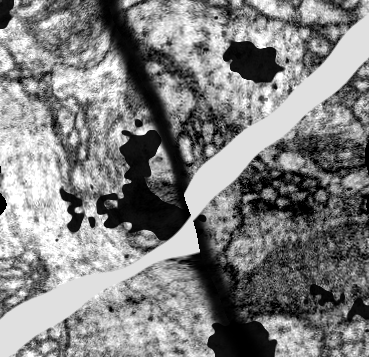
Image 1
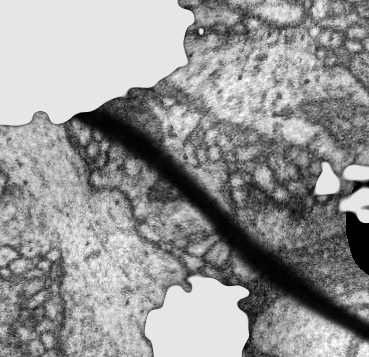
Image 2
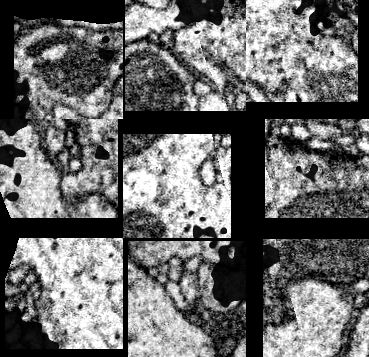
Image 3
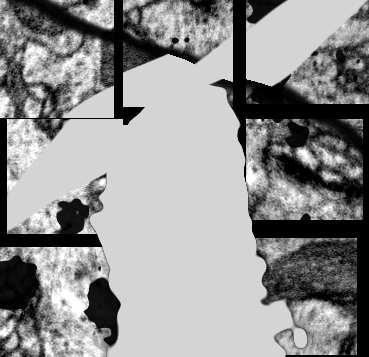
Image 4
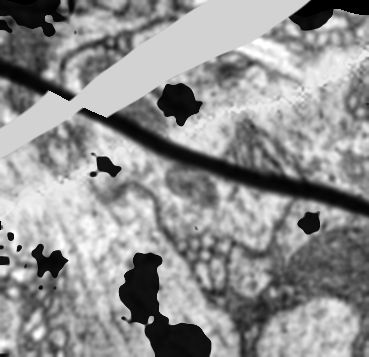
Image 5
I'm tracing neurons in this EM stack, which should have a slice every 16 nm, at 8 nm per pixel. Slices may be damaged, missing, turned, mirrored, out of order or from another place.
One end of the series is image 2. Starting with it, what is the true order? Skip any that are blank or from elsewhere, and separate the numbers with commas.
2, 1, 4, 3, 5

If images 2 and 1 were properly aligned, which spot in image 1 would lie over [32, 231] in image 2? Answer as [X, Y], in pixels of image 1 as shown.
[1, 232]

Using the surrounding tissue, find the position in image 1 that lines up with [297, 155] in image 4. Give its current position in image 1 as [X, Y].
[263, 195]

